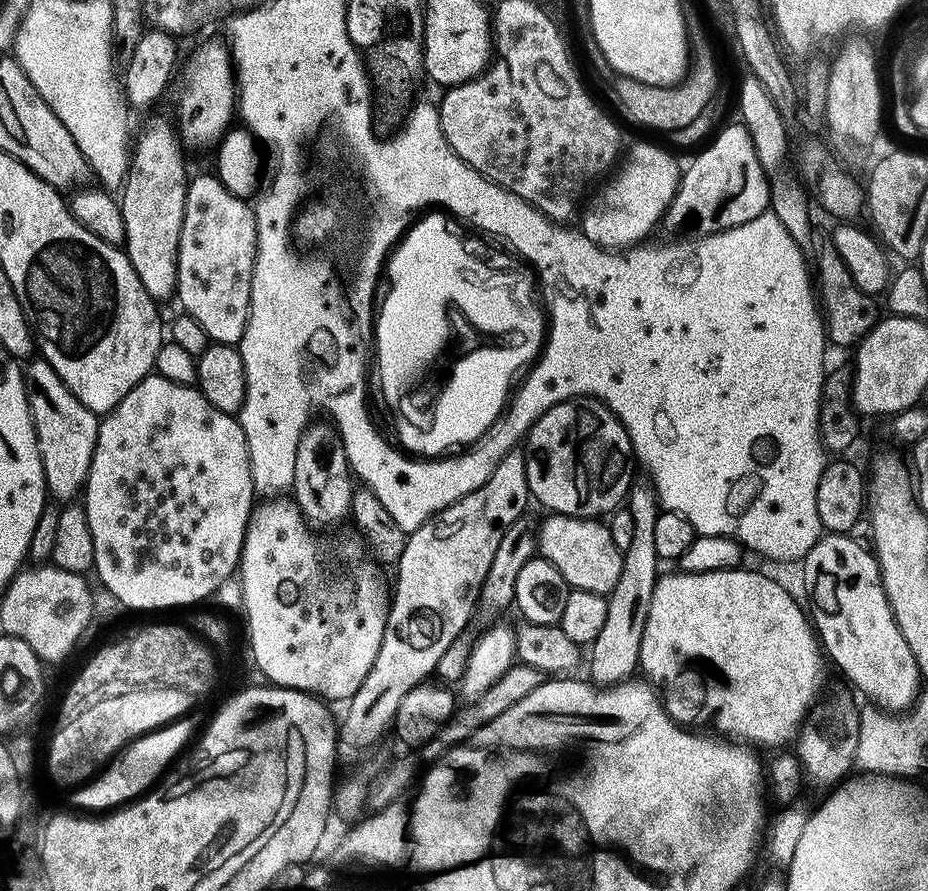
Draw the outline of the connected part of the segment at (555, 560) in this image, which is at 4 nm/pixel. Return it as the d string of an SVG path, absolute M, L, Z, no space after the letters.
M548 514L545 517L538 524L538 552L558 569L562 578L566 578L569 589L601 594L614 590L622 571L625 553L620 552L618 546L614 546L614 538L610 538L607 523L586 516Z

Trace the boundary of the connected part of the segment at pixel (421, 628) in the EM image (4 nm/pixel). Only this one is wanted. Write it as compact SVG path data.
M513 450L504 455L502 462L498 462L494 469L494 474L490 474L490 478L486 478L478 490L466 494L466 498L458 498L458 502L434 514L426 523L418 526L418 530L407 533L400 559L394 565L396 589L390 592L390 607L378 658L374 666L370 666L366 678L362 678L362 686L358 686L354 698L346 705L348 720L354 727L364 728L368 724L367 743L379 745L387 732L389 735L396 723L402 698L406 698L414 686L425 683L435 673L438 660L446 648L466 632L472 611L477 611L480 589L490 570L490 562L497 553L498 542L507 528L525 515L524 507L527 504L530 504L530 493L526 482L524 453Z

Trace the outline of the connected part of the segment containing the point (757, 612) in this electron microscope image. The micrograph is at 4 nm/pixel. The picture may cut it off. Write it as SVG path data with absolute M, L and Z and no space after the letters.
M737 566L718 572L681 572L673 570L669 576L661 575L657 579L650 599L649 616L646 618L645 632L642 634L639 671L643 679L656 689L662 697L664 709L673 720L696 730L704 730L709 724L721 737L733 742L743 742L748 746L761 744L764 748L783 749L797 739L798 729L809 719L813 711L812 703L824 684L824 664L826 656L822 645L810 623L809 617L796 605L796 600L776 580L763 576L760 572L747 572L744 566Z

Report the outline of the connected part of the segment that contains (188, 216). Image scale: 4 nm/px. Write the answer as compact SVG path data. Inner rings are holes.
M219 179L204 180L187 193L184 225L181 226L178 298L184 303L183 315L198 322L216 342L236 342L243 337L250 318L254 270L259 253L258 215L253 205L242 202L226 190Z

